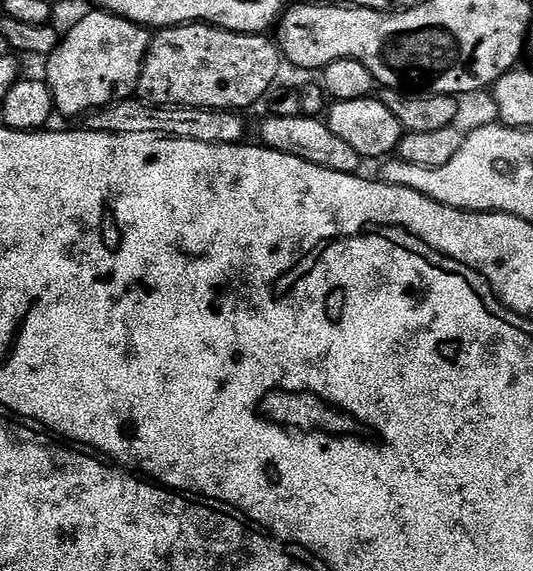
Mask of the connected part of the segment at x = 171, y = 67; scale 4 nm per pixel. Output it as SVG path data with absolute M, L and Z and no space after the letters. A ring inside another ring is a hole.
M203 24L164 28L148 46L138 94L157 108L189 106L244 112L275 84L280 62L282 66L279 45L264 34L235 34Z

